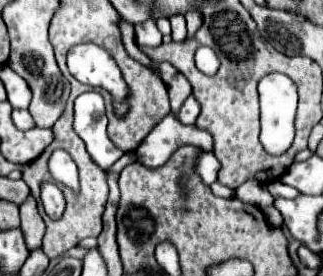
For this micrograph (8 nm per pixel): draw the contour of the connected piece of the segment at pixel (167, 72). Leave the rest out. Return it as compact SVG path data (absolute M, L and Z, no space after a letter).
M159 63L159 77L163 79L163 83L167 85L169 91L169 101L171 101L171 111L177 113L185 99L191 95L191 85L185 79L185 75L181 75L171 63Z

